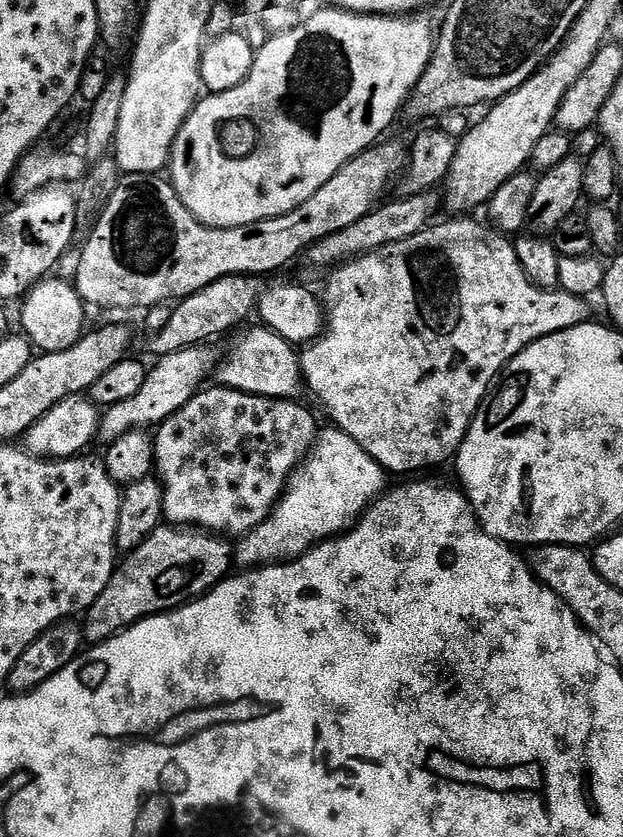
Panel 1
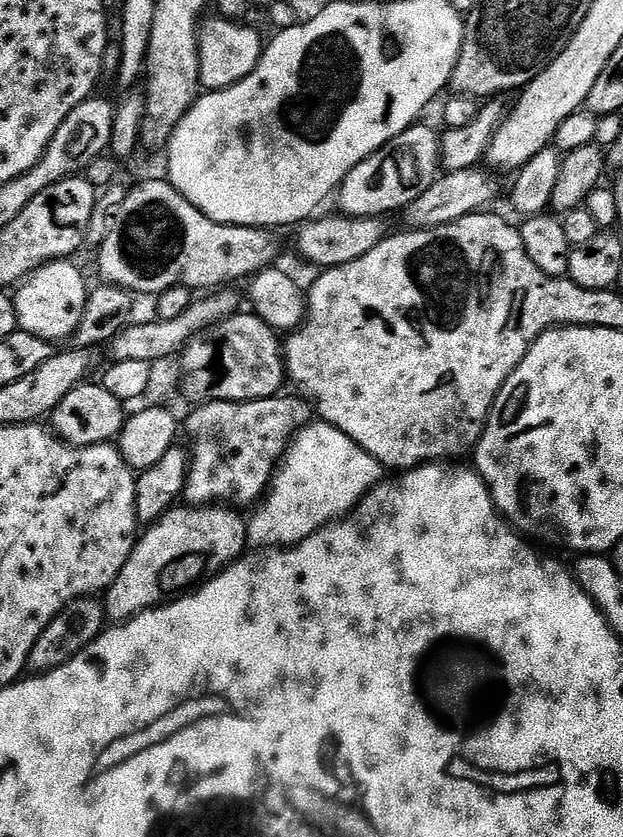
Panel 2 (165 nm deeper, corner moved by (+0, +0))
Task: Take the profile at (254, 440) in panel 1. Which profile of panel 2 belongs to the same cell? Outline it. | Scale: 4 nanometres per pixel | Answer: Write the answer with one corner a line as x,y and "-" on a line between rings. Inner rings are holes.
273,394
255,400
210,400
206,404
193,407
191,411
188,432
192,435
192,444
190,443
188,481
184,484
183,499
192,506
228,502
231,501
228,500
231,496
245,496
246,499
255,501
269,487
270,477
281,459
280,436
291,437
314,416
308,401
296,394

